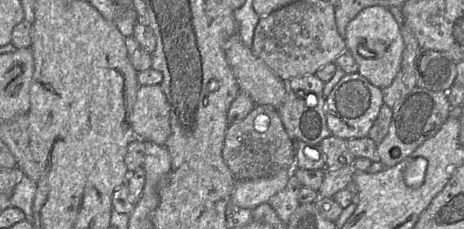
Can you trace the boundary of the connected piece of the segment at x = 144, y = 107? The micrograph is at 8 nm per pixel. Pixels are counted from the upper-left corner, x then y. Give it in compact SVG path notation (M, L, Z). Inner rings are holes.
M160 84L139 85L131 125L137 138L165 146L171 134L170 106Z

